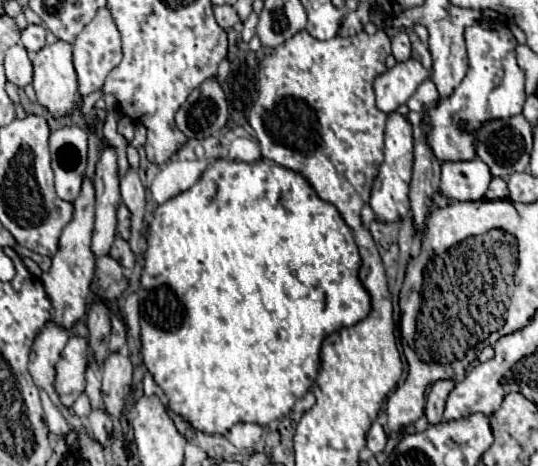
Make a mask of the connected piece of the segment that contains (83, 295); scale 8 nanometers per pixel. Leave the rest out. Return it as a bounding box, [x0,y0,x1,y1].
[42,179,96,329]

